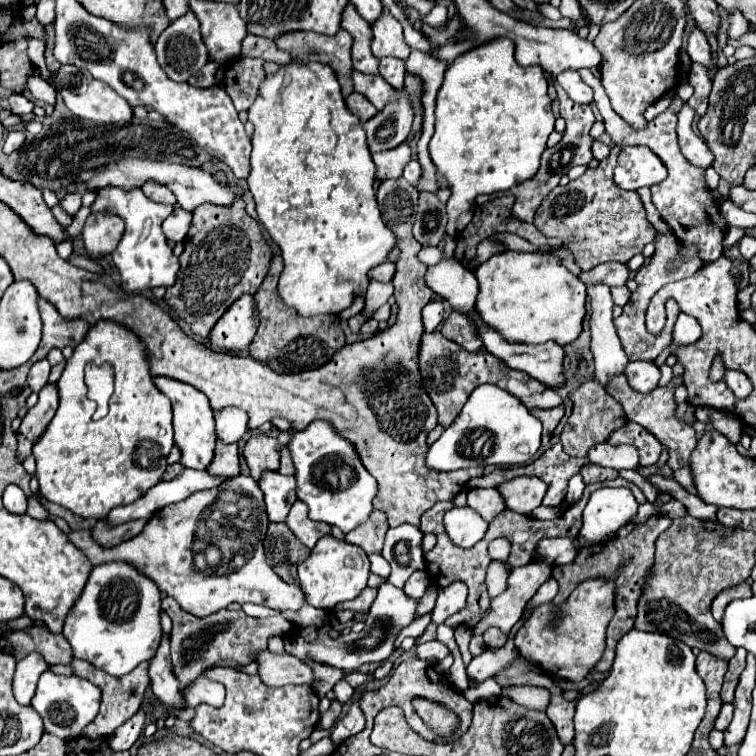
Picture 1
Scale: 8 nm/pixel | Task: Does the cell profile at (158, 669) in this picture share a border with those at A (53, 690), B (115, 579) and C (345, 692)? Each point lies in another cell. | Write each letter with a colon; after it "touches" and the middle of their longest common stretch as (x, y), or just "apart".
A: apart
B: touches (156, 648)
C: apart

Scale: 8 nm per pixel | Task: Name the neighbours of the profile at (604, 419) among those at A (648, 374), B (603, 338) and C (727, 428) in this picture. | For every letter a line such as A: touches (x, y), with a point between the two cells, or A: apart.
A: apart
B: touches (600, 384)
C: apart

